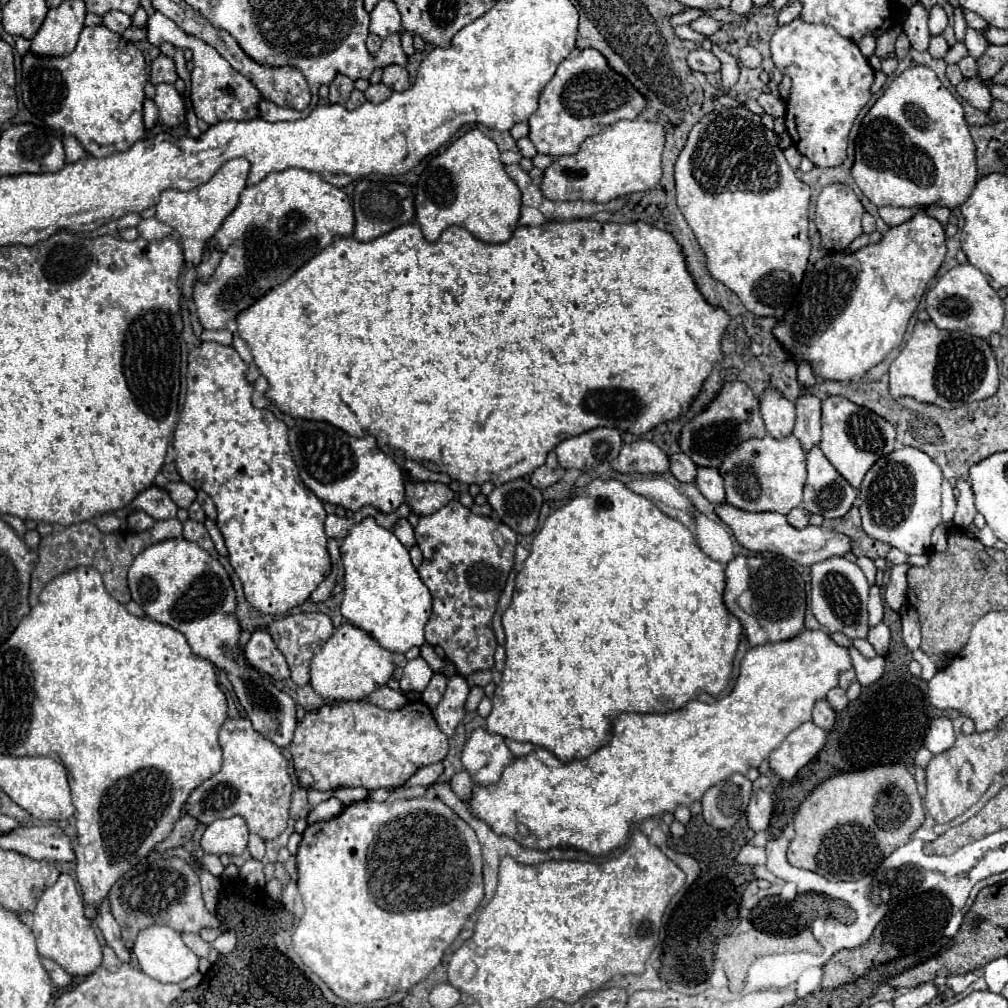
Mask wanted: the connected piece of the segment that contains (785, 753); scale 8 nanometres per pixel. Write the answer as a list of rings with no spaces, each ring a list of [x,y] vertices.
[[[812,721],[794,729],[778,749],[770,753],[770,769],[782,779],[792,779],[802,767],[806,767],[824,747],[826,733]]]

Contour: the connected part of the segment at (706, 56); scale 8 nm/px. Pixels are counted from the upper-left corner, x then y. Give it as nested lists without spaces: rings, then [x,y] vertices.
[[[696,49],[688,55],[688,65],[692,71],[700,71],[704,75],[708,73],[716,73],[720,71],[720,59],[714,57],[710,51],[704,51],[704,49]]]

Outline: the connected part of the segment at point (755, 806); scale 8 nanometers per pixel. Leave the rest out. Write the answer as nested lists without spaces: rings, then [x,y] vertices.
[[[758,791],[752,795],[748,805],[748,825],[752,831],[764,831],[768,829],[770,815],[772,815],[774,803],[772,803],[772,791]]]

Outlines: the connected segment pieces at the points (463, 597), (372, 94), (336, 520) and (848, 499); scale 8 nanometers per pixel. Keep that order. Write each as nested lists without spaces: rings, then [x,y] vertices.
[[[450,501],[442,509],[432,515],[420,517],[418,527],[414,529],[418,547],[424,553],[424,561],[418,569],[420,579],[430,589],[434,599],[434,609],[426,625],[426,641],[430,645],[440,645],[446,657],[454,663],[458,675],[468,677],[476,669],[492,669],[494,667],[494,651],[496,651],[496,637],[492,630],[492,617],[496,611],[496,603],[500,599],[504,579],[508,579],[514,567],[514,547],[516,547],[516,533],[504,525],[502,521],[494,521],[494,517],[478,517],[458,501]]]
[[[378,83],[378,85],[370,85],[366,91],[364,91],[366,99],[372,101],[372,103],[382,103],[384,99],[388,99],[392,95],[392,89],[386,87],[384,83]]]
[[[328,515],[328,517],[326,517],[326,535],[328,535],[330,539],[342,541],[342,539],[348,535],[348,531],[350,531],[352,525],[354,525],[354,521],[348,519],[348,517]]]
[[[814,447],[806,459],[808,479],[804,485],[804,507],[826,519],[846,515],[856,499],[852,485],[834,469],[818,447]]]

